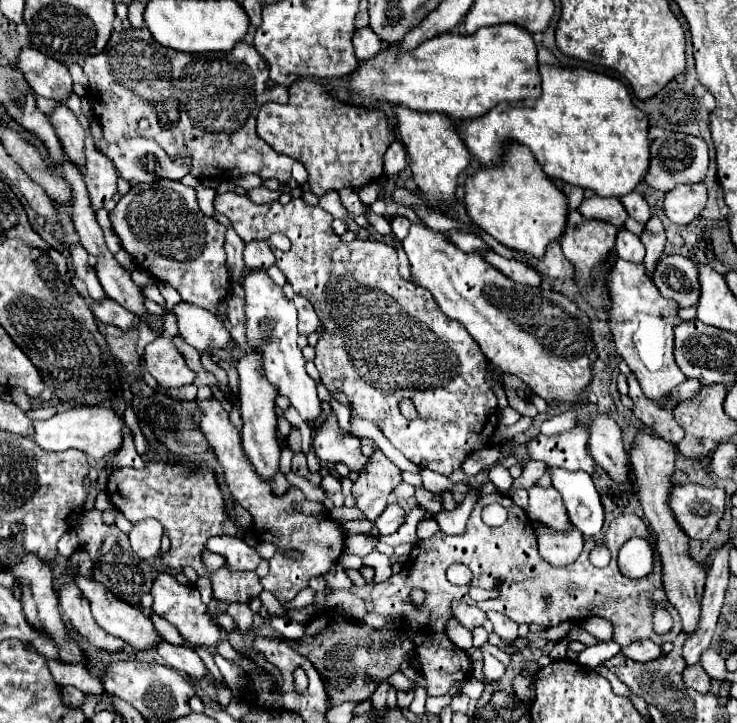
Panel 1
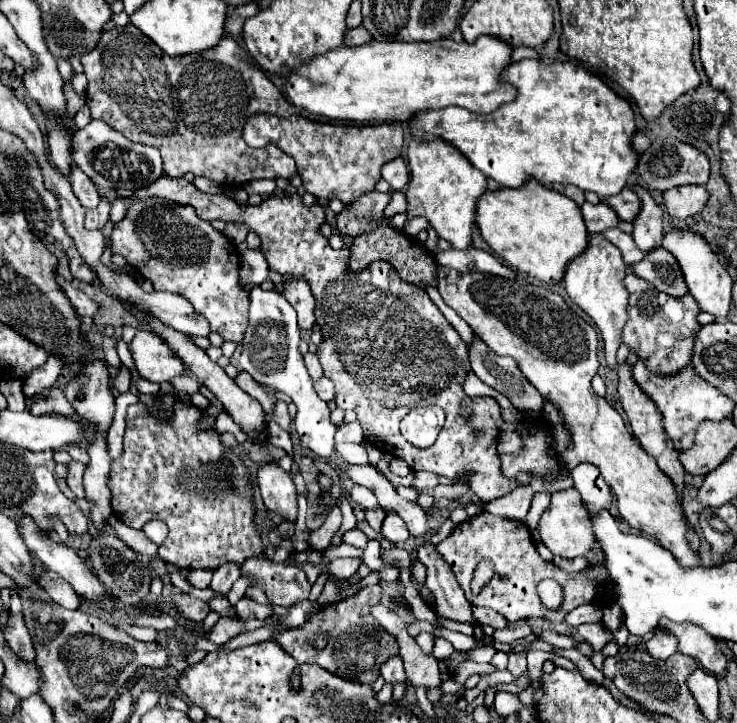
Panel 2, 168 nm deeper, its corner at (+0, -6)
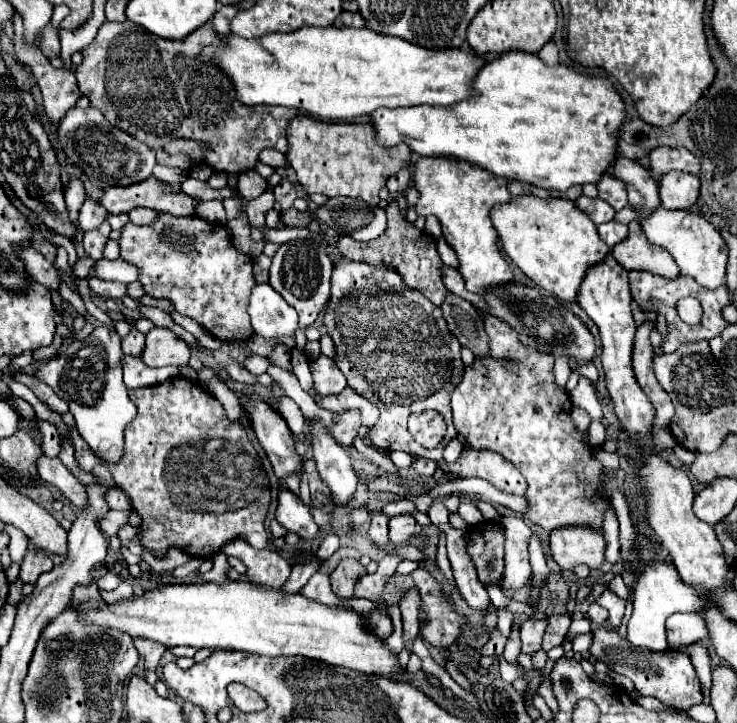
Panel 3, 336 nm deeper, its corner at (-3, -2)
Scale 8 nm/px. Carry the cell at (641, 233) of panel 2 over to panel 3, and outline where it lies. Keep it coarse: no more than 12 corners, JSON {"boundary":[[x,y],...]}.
{"boundary":[[617,157],[609,173],[627,185],[643,217],[661,207],[659,187],[641,163]]}

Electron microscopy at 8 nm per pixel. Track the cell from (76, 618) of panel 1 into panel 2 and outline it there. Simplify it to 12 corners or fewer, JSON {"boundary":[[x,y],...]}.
{"boundary":[[54,571],[36,583],[60,605],[78,609],[76,591]]}

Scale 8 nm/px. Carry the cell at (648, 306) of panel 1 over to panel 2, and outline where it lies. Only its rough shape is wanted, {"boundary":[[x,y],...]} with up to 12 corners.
{"boundary":[[634,273],[624,343],[650,371],[692,359],[700,307]]}

